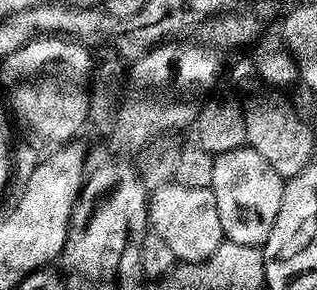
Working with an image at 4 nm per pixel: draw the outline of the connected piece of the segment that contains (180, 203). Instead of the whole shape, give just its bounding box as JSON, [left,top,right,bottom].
[149,182,226,263]

